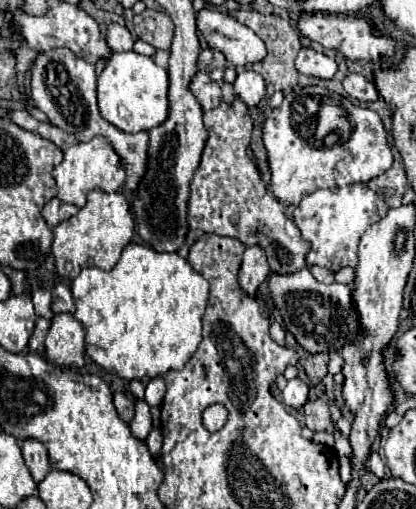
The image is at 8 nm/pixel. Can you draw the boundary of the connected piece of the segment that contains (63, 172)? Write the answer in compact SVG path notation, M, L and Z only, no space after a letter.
M96 136L90 142L80 142L80 144L74 144L72 148L68 148L64 152L62 164L58 164L52 170L52 176L54 176L56 186L58 186L58 194L56 196L62 202L74 204L78 208L82 208L86 204L86 194L90 190L116 192L116 190L122 188L124 178L126 178L126 174L124 174L124 170L120 166L120 158L116 156L112 146L102 136Z

